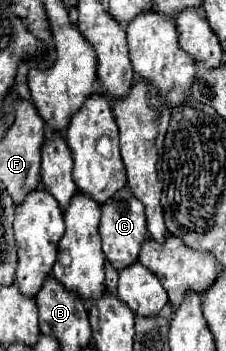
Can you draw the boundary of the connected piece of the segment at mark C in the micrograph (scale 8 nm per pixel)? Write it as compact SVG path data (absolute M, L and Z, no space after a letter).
M127 186L117 190L117 194L113 194L113 198L109 198L109 202L101 204L99 234L103 240L103 252L105 252L107 260L113 264L113 268L121 270L137 260L139 248L141 248L143 240L149 238L149 232L147 232L143 204L133 196L133 192Z

